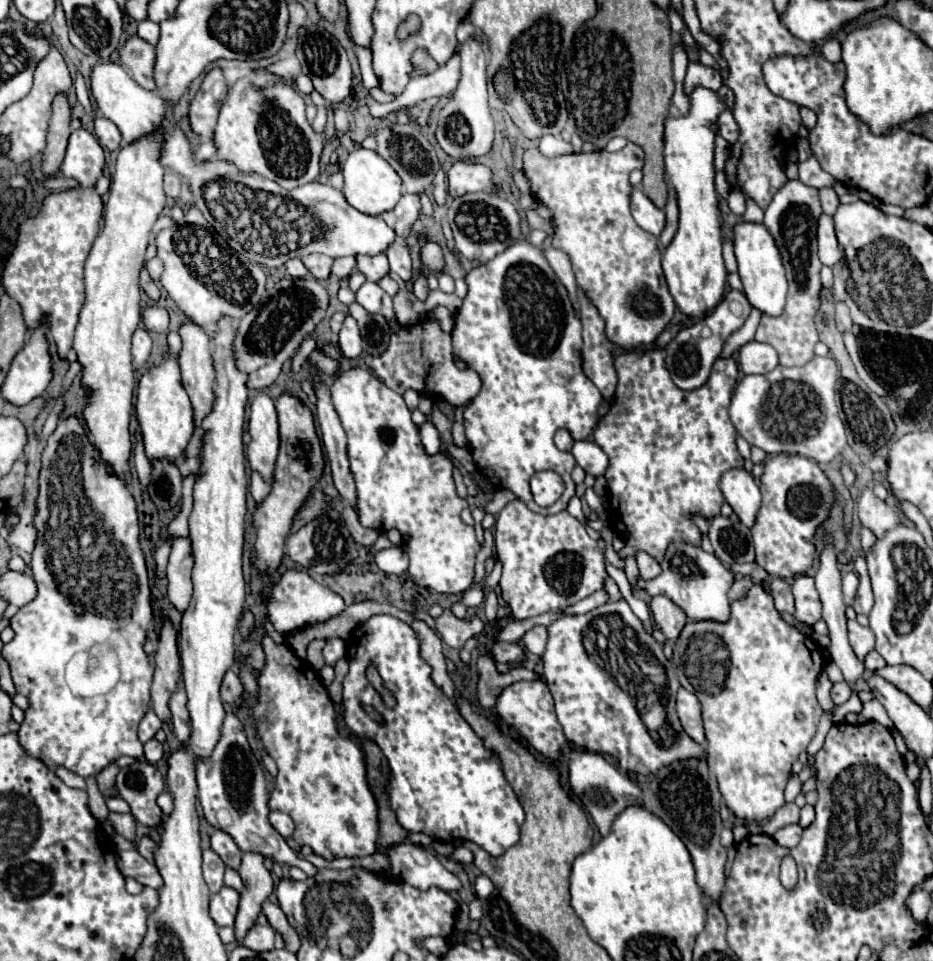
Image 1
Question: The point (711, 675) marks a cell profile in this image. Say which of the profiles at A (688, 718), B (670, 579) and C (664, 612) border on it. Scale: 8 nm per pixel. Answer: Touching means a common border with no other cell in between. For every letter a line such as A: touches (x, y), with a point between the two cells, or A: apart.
A: touches (701, 713)
B: touches (714, 619)
C: touches (680, 630)

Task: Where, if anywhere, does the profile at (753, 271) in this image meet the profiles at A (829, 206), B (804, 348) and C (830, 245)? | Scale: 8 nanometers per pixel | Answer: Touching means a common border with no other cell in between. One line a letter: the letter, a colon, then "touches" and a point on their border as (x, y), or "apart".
A: apart
B: touches (784, 269)
C: apart

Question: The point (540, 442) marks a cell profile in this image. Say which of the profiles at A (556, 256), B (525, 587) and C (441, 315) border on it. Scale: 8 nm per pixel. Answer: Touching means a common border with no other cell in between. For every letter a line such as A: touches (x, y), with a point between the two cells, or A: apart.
A: touches (559, 280)
B: touches (538, 512)
C: touches (453, 324)

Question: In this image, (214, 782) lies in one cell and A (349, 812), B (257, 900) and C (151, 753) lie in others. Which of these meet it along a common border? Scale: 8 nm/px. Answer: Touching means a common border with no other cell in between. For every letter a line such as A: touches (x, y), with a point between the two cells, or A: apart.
A: touches (268, 799)
B: touches (255, 852)
C: apart

